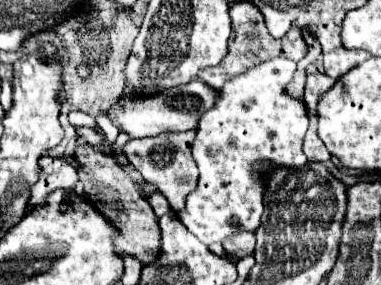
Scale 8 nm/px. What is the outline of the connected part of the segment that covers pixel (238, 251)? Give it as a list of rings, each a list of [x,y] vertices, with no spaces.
[[[240,232],[236,238],[224,242],[224,256],[236,264],[240,258],[254,254],[254,242],[256,238],[252,232]]]

